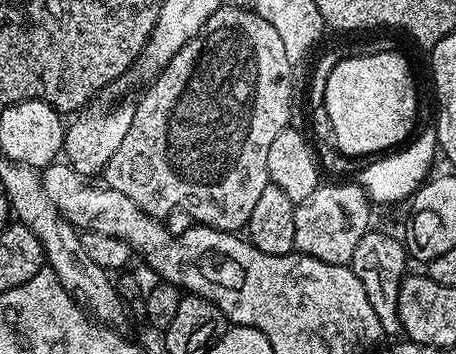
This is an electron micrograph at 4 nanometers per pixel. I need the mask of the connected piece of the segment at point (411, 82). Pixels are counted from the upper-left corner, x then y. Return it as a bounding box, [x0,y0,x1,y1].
[323,52,416,158]

